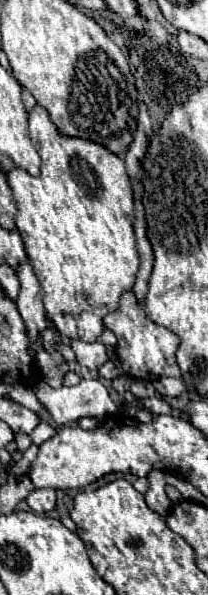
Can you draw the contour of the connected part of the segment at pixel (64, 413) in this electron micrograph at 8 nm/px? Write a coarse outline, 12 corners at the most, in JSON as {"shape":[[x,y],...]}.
{"shape":[[93,377],[75,387],[33,391],[57,425],[119,411]]}

